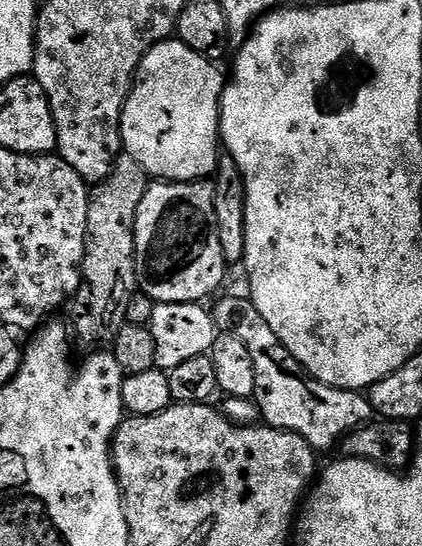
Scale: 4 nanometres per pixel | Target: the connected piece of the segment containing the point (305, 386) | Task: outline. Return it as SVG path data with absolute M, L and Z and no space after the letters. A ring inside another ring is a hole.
M225 297L212 310L218 330L233 331L240 323L245 330L243 336L249 342L249 350L257 368L257 386L253 397L257 402L260 420L274 429L286 429L298 433L315 451L340 446L349 433L374 420L373 405L364 392L331 387L316 381L306 369L287 351L287 347L276 335L270 333L265 322L254 319L255 313L248 304L237 297Z

